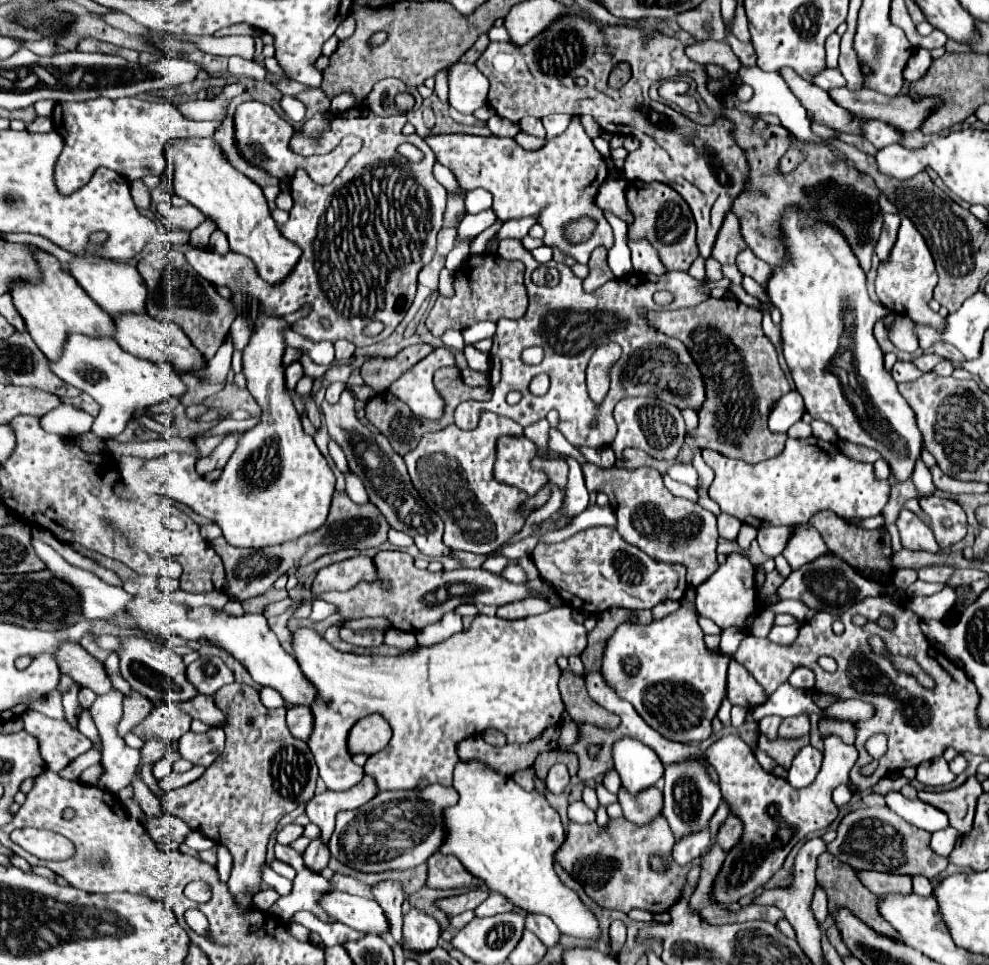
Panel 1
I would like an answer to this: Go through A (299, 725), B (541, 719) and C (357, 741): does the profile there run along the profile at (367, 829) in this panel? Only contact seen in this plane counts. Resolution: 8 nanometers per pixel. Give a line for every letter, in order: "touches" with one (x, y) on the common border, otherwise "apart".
A: apart
B: touches (397, 790)
C: apart

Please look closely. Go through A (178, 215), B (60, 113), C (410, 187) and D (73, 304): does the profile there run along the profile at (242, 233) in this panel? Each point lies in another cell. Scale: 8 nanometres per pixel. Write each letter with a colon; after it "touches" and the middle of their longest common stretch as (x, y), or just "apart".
A: touches (198, 209)
B: touches (181, 137)
C: touches (256, 265)
D: apart

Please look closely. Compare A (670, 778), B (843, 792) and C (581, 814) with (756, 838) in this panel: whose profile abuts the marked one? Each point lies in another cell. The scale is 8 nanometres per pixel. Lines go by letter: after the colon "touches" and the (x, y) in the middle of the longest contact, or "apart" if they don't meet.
A: touches (720, 790)
B: touches (832, 793)
C: apart

